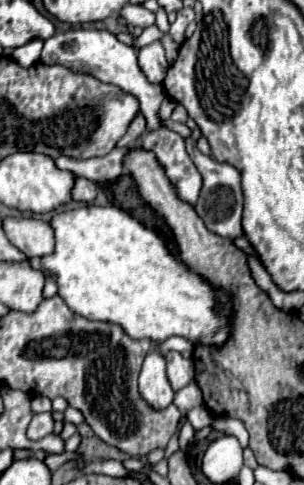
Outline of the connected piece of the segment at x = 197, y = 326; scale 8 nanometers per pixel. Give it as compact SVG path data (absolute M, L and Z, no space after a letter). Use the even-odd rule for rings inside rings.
M84 205L78 209L54 213L50 219L50 227L54 231L56 245L50 255L40 257L42 273L54 277L58 295L74 313L92 321L118 323L132 339L150 339L154 343L162 343L164 339L178 335L190 339L192 343L216 347L226 343L230 335L230 297L222 289L214 291L214 287L208 285L202 277L188 271L184 263L170 255L156 231L144 227L126 211L114 205ZM214 301L220 301L220 309L214 309Z

